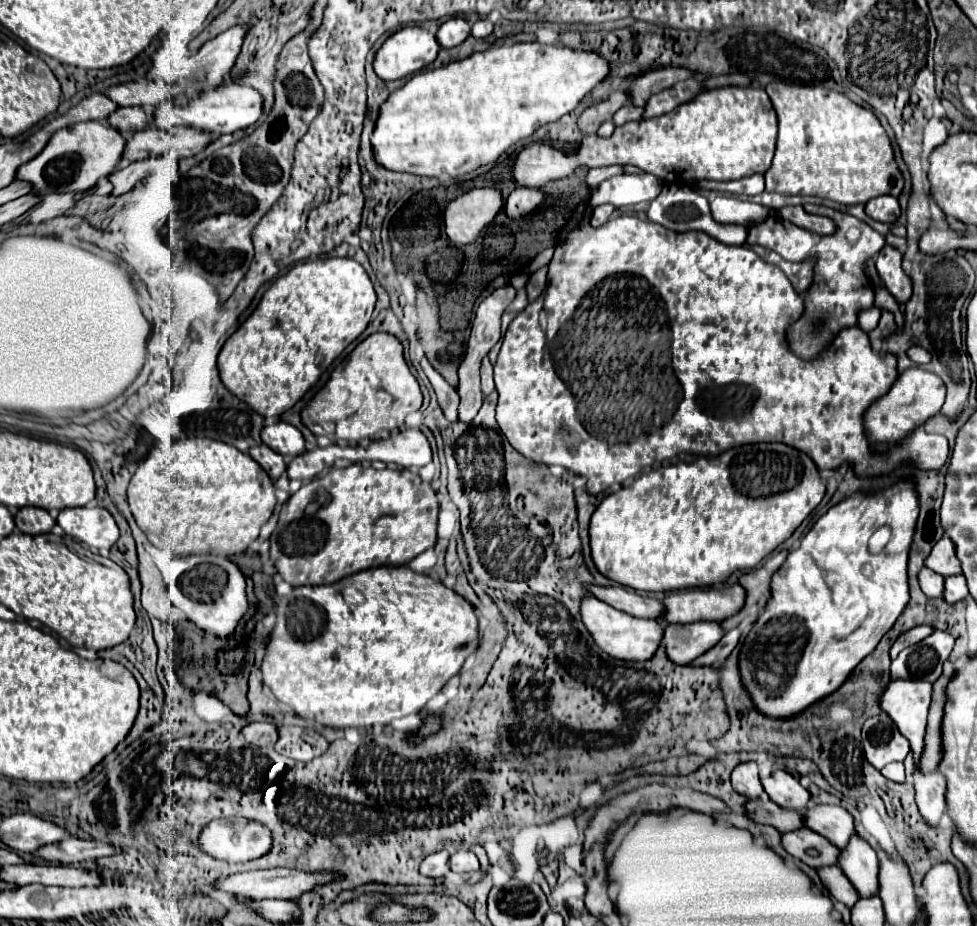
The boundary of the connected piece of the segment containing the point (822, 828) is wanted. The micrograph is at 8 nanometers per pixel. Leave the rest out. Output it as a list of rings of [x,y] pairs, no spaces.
[[[816,805],[812,811],[806,811],[806,827],[822,833],[840,849],[856,835],[852,815],[840,805]]]

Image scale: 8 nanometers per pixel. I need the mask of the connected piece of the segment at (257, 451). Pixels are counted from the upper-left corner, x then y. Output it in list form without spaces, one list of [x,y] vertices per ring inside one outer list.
[[[258,445],[250,449],[250,457],[270,475],[272,481],[276,481],[284,471],[286,471],[286,463],[282,459],[282,455],[274,453],[270,447],[266,445]]]

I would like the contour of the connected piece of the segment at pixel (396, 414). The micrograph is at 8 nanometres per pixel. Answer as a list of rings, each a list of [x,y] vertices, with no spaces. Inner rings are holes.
[[[372,333],[330,373],[326,385],[302,409],[300,419],[314,435],[326,435],[330,441],[360,441],[382,429],[392,431],[404,425],[406,415],[420,405],[420,385],[406,365],[402,343],[390,333]]]

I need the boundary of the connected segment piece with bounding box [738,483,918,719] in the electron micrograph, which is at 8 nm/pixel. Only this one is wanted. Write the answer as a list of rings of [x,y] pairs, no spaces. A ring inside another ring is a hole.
[[[898,483],[874,495],[856,493],[822,515],[800,541],[800,547],[786,557],[786,563],[770,581],[770,603],[766,603],[762,615],[740,643],[738,653],[742,685],[750,691],[750,699],[758,711],[770,715],[770,719],[792,719],[800,715],[810,703],[838,691],[854,667],[876,649],[910,599],[906,567],[916,519],[918,493],[912,483]],[[884,525],[890,527],[892,537],[884,553],[872,555],[868,551],[868,539]]]

